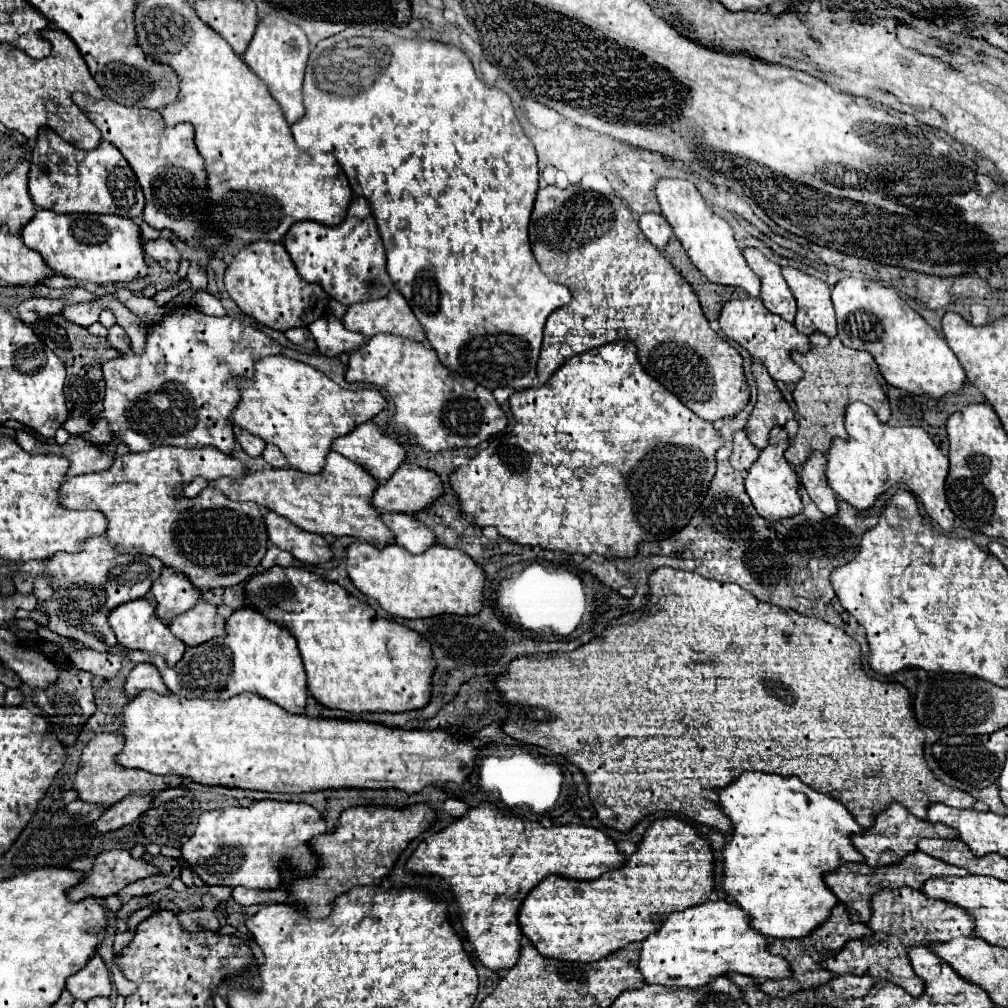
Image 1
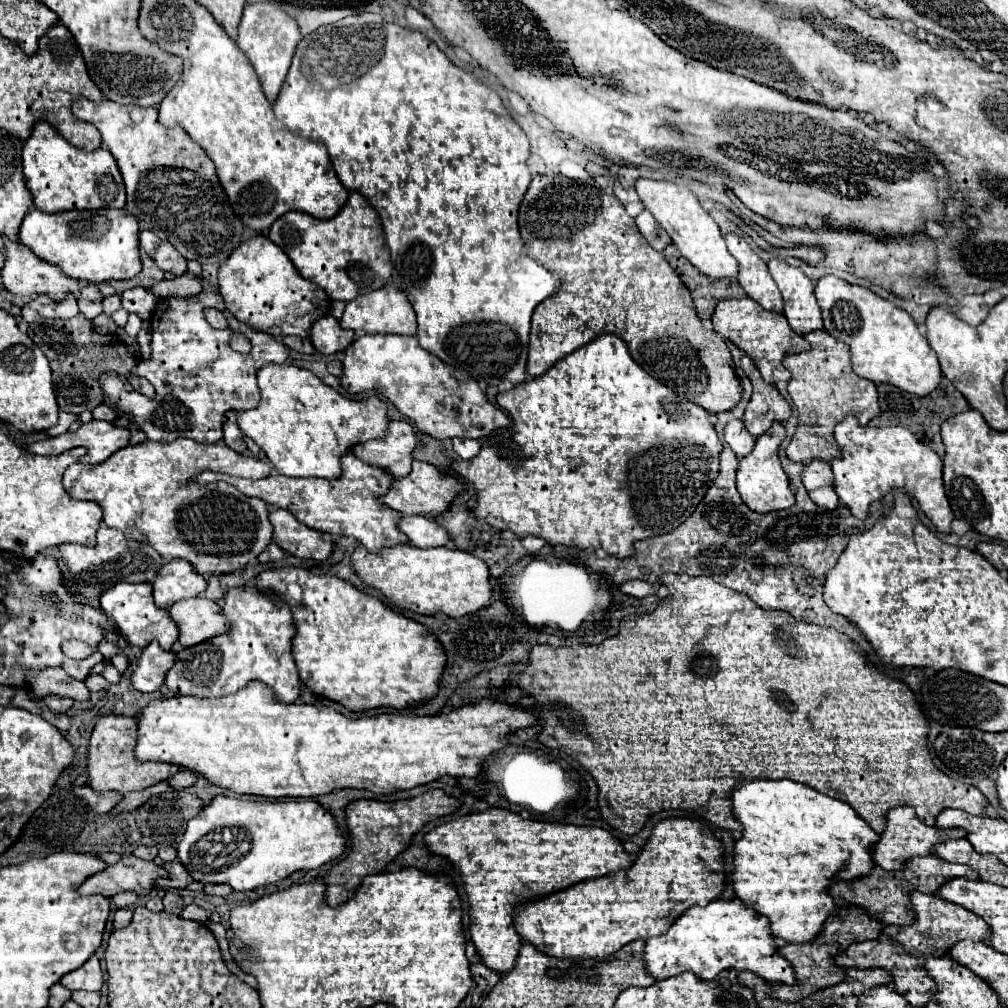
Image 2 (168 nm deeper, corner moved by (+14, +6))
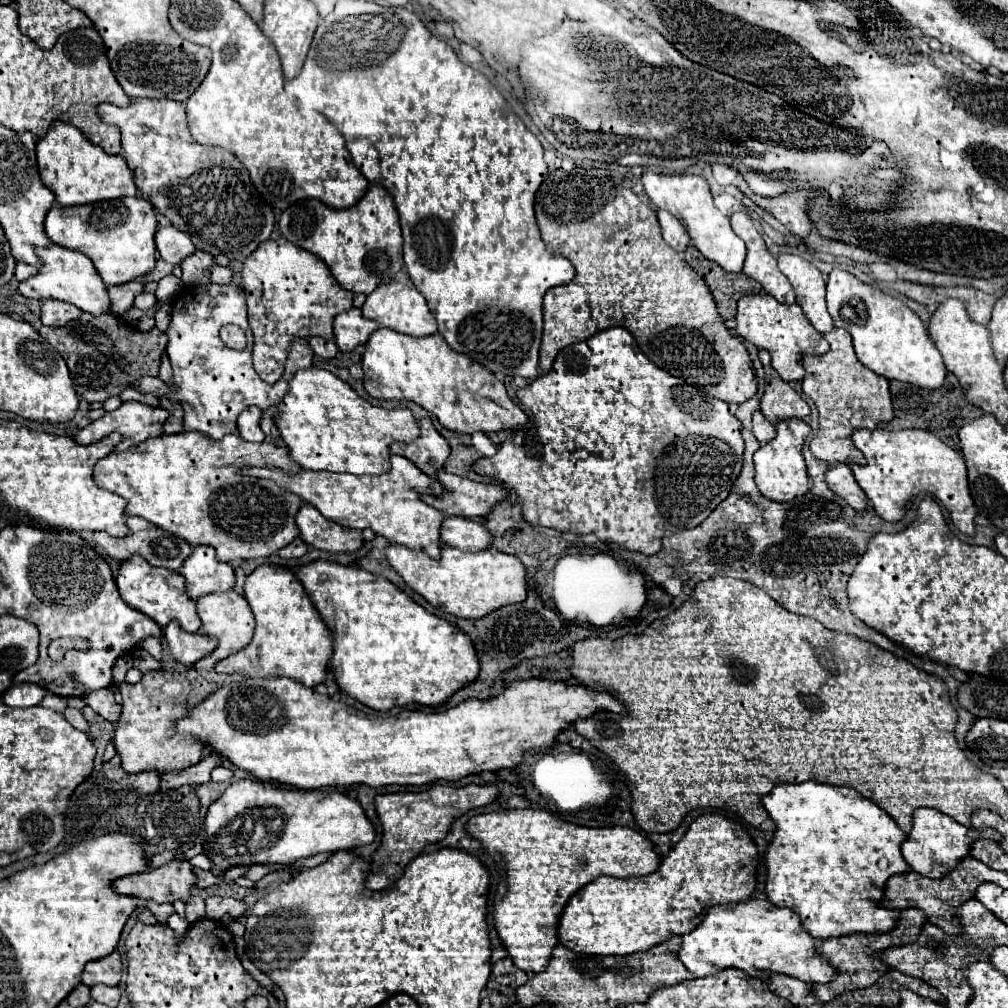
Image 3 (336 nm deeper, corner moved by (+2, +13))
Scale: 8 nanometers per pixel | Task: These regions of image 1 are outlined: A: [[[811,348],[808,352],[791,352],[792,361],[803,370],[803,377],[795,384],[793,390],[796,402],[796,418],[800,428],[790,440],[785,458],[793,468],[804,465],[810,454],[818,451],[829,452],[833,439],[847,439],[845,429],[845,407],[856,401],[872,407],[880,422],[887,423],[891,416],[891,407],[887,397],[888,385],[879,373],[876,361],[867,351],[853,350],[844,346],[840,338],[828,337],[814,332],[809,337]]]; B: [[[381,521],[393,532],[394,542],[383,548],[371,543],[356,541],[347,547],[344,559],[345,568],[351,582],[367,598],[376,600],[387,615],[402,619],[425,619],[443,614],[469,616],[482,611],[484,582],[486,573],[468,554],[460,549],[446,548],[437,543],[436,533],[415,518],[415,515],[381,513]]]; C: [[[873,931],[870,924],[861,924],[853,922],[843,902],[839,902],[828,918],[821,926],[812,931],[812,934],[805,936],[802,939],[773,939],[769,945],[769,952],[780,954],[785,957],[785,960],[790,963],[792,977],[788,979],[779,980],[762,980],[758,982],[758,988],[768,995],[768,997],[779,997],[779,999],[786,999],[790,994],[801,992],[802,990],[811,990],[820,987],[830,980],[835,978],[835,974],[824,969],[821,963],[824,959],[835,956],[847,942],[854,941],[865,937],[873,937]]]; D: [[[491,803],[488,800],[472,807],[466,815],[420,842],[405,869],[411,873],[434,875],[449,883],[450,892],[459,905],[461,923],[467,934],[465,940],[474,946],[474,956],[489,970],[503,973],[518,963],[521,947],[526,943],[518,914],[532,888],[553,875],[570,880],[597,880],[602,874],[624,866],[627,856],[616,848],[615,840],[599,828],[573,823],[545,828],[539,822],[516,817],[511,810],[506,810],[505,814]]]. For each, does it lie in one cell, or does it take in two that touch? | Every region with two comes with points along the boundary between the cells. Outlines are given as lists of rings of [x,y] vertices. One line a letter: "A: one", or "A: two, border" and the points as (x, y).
A: one
B: two, border (394, 542), (409, 552), (417, 554), (423, 552), (433, 543), (437, 543)
C: one
D: one

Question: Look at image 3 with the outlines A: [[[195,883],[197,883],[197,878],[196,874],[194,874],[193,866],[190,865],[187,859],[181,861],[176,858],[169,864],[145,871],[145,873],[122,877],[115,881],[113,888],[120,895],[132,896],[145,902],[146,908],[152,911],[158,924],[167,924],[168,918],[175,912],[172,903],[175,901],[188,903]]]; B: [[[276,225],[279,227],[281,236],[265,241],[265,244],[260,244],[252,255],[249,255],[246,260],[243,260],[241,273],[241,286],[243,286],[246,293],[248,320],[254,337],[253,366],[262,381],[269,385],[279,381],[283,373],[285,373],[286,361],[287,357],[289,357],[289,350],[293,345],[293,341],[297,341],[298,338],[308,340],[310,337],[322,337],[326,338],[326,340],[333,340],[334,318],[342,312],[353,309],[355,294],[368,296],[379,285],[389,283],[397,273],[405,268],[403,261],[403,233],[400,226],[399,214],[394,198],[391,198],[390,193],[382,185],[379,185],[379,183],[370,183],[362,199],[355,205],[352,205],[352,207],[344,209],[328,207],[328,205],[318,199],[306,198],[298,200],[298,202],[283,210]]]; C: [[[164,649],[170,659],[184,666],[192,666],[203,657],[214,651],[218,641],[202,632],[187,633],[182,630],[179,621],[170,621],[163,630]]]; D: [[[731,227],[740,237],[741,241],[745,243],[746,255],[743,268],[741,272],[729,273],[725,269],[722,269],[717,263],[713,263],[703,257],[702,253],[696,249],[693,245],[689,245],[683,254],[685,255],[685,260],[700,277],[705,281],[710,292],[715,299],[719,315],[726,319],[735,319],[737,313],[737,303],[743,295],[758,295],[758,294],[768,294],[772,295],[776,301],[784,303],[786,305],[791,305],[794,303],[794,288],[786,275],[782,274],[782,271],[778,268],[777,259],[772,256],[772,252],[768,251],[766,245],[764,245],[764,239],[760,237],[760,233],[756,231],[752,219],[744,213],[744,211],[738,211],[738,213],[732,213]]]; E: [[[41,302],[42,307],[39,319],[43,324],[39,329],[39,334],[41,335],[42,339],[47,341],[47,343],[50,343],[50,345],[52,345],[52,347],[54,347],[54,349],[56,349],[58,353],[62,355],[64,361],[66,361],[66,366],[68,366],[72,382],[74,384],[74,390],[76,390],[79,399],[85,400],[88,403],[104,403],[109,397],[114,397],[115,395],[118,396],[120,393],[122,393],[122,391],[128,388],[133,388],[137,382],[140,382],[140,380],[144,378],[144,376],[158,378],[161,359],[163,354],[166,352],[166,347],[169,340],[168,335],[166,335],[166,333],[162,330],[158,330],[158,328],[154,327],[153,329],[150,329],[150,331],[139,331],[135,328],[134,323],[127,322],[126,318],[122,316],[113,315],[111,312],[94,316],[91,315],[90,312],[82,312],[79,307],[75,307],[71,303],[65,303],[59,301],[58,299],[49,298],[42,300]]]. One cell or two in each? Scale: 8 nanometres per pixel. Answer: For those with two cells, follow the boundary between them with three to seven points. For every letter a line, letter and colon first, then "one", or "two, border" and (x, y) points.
A: two, border (145, 902), (148, 899), (153, 899), (156, 902), (169, 902), (171, 904)
B: two, border (281, 236), (316, 254), (325, 263), (334, 279), (344, 288), (355, 293)
C: one
D: two, border (741, 272), (753, 278), (762, 287), (764, 292)
E: two, border (82, 312), (76, 319), (70, 320), (64, 326), (42, 324)

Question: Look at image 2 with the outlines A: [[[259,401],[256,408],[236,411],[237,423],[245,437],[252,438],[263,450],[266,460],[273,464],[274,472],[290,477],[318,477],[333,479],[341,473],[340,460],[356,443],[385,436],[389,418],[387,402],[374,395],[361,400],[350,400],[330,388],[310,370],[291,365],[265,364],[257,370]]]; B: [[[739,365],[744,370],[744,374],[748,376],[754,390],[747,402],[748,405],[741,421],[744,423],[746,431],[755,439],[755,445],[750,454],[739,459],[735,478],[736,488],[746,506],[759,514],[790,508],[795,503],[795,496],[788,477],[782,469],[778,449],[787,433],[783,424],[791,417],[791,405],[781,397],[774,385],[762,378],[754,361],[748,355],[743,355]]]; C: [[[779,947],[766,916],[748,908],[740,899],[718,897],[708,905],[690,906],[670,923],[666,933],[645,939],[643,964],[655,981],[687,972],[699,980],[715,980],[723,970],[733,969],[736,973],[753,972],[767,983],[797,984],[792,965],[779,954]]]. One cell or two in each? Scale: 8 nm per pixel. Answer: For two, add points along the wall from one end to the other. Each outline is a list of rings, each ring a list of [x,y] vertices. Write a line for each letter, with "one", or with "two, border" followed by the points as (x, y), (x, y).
A: one
B: two, border (783, 423), (775, 420), (768, 429), (755, 439)
C: one

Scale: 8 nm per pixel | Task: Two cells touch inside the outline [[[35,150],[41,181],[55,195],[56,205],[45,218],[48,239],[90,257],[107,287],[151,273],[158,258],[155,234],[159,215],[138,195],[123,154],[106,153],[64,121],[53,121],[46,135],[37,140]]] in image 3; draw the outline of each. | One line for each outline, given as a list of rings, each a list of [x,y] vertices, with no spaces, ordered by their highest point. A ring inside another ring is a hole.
[[[53,121],[46,135],[37,140],[35,150],[41,181],[54,193],[56,205],[73,207],[138,195],[123,154],[106,153],[90,143],[74,125]]]
[[[141,195],[73,207],[55,205],[46,215],[45,232],[53,244],[90,257],[105,286],[110,287],[142,279],[154,270],[158,258],[156,217],[159,219],[155,207]]]

